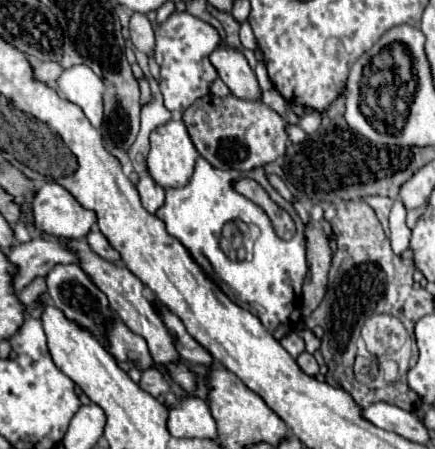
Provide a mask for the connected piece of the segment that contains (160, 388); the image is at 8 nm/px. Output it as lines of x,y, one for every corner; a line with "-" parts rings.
154,365
154,367
148,367
148,369
142,371
140,387
142,387
144,391
148,391
150,395
154,395
154,397
164,395
164,393
168,393
168,389
170,389
170,385
168,385
164,373
162,373
156,365

